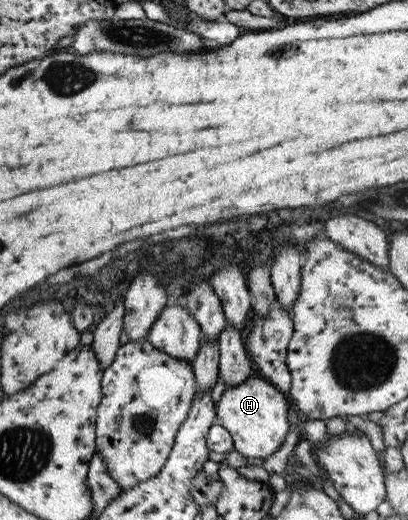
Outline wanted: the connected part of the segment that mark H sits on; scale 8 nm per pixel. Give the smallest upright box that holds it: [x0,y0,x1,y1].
[214,372,289,462]

